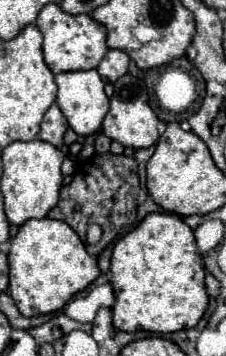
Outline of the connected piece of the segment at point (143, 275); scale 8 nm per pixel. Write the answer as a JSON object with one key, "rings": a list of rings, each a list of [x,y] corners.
{"rings":[[[155,212],[125,234],[111,254],[111,286],[115,292],[113,326],[125,332],[169,334],[197,326],[207,310],[205,268],[193,230],[183,218],[170,212]]]}

